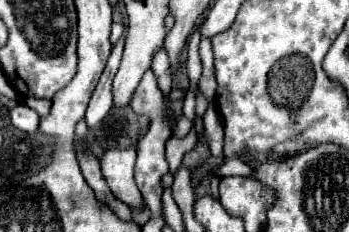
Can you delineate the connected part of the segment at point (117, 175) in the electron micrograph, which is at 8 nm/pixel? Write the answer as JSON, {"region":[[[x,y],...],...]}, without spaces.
{"region":[[[135,144],[123,150],[107,150],[101,156],[101,172],[111,192],[115,192],[117,198],[121,198],[121,202],[125,202],[133,210],[143,210],[145,202],[133,180],[135,156],[137,156]]]}

